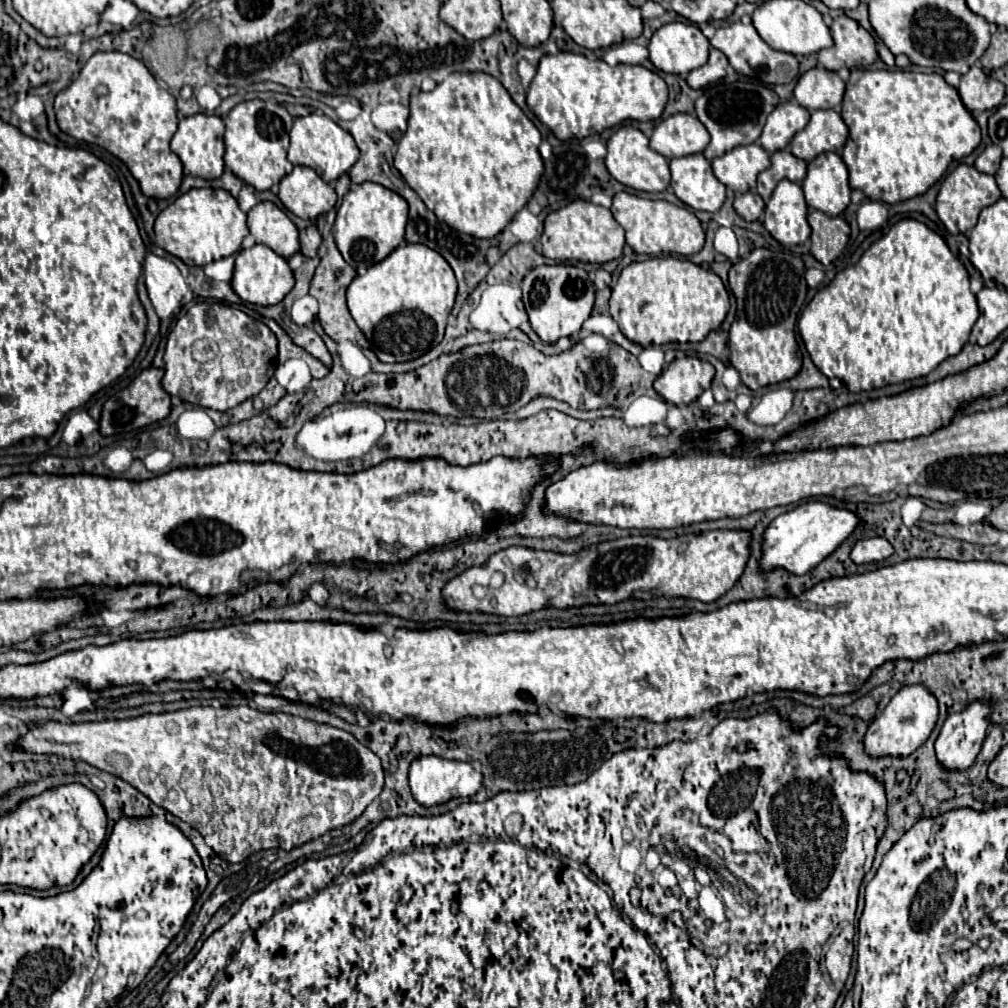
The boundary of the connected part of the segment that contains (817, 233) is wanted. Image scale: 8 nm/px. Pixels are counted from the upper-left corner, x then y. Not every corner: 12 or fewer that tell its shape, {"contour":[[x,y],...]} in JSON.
{"contour":[[810,211],[812,255],[830,265],[848,243],[848,223]]}

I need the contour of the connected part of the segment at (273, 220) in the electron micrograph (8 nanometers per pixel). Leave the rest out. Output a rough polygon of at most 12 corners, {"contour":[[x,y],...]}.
{"contour":[[272,201],[250,209],[256,243],[284,259],[300,251],[296,225]]}

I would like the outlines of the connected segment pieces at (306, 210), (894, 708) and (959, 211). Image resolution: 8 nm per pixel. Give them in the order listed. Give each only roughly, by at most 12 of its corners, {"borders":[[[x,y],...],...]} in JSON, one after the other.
{"borders":[[[300,165],[282,177],[288,211],[316,219],[336,205],[332,185]],[[906,685],[872,719],[872,757],[914,753],[930,737],[938,701]],[[962,163],[944,179],[936,213],[966,235],[1002,197],[992,175]]]}

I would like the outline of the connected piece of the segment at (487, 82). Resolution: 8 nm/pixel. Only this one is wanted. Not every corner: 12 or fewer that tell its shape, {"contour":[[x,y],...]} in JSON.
{"contour":[[488,73],[410,97],[394,165],[438,221],[492,239],[544,173]]}

